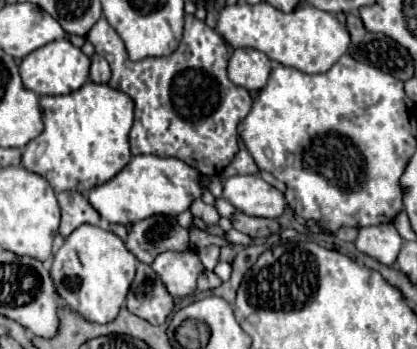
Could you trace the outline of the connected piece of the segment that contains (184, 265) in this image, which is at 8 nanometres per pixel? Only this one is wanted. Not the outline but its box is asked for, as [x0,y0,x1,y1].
[152,251,204,297]

